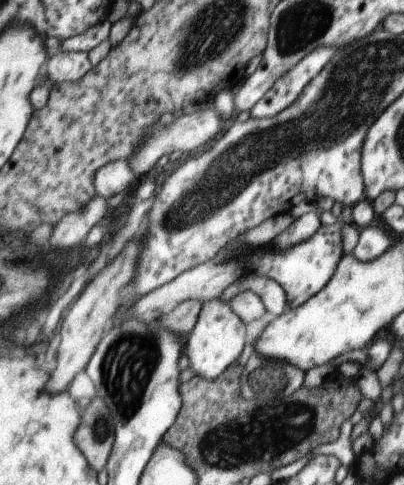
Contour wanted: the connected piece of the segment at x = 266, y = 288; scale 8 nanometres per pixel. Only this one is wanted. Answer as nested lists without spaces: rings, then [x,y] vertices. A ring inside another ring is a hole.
[[[250,275],[241,276],[235,283],[232,283],[222,294],[219,300],[230,302],[239,292],[250,291],[256,293],[264,303],[266,310],[274,315],[280,316],[286,311],[287,301],[286,293],[276,282],[266,277]]]

